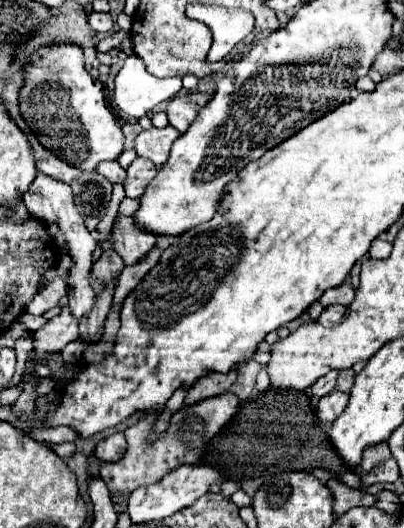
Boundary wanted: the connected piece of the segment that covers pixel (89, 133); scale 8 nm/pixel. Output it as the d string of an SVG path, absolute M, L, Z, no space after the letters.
M55 45L41 49L37 55L29 57L31 65L25 69L25 87L19 95L21 113L29 123L31 131L37 133L43 147L59 155L59 159L81 171L95 171L101 161L117 161L125 149L125 135L119 121L105 105L105 87L101 81L93 79L83 67L83 53L77 45Z

